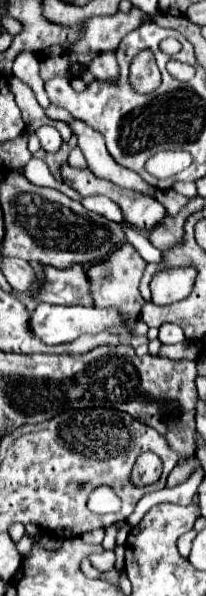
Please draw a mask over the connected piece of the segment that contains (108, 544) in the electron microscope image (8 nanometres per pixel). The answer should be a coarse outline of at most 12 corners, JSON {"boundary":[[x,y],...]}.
{"boundary":[[124,521],[105,529],[105,550],[114,550],[116,534]]}

